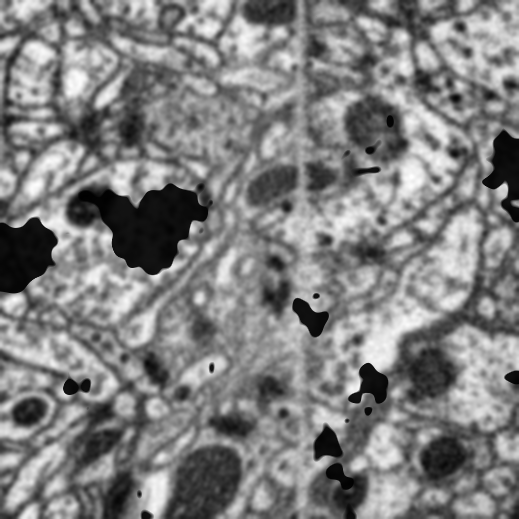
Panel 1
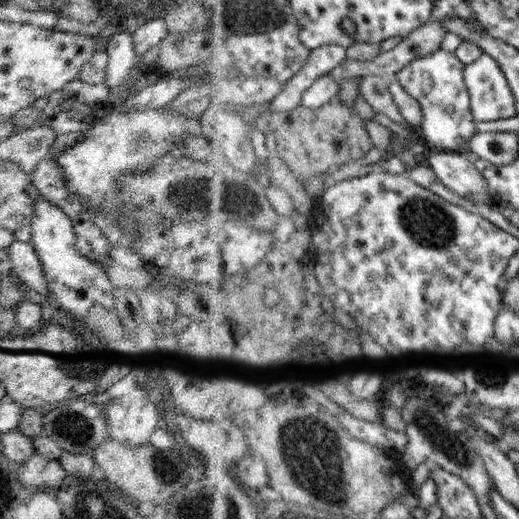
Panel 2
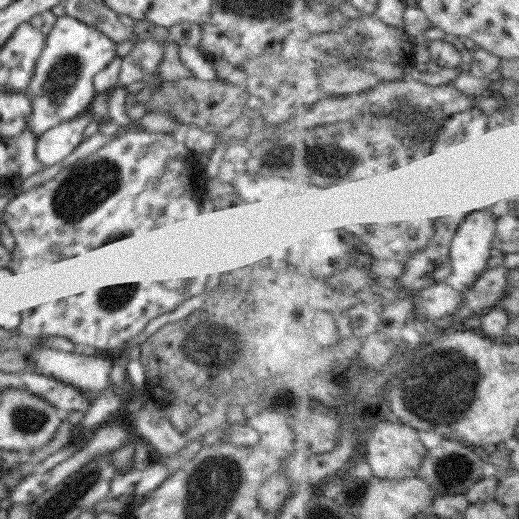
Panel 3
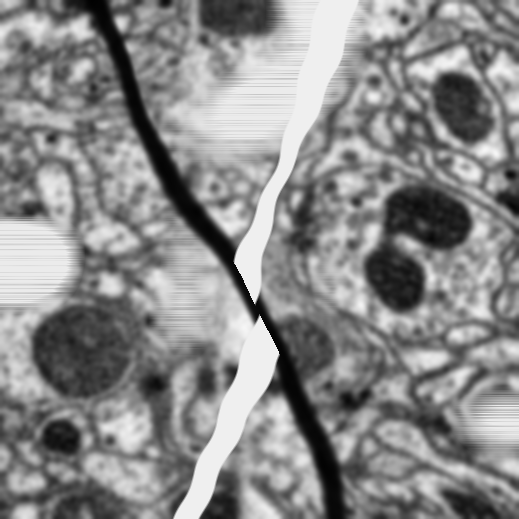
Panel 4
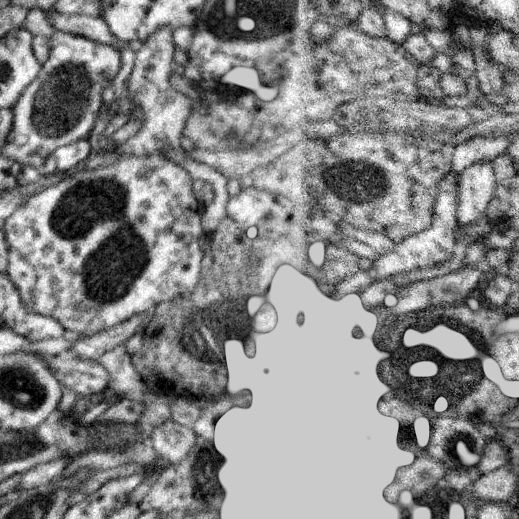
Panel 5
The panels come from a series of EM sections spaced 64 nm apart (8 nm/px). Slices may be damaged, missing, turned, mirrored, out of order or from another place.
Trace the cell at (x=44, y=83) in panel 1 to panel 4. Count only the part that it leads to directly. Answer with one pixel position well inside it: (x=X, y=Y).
(x=509, y=80)

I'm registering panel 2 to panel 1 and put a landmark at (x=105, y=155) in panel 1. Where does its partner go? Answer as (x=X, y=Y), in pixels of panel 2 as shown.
(x=412, y=170)

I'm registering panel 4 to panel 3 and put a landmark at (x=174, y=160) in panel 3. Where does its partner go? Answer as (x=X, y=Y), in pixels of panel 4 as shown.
(x=327, y=199)

